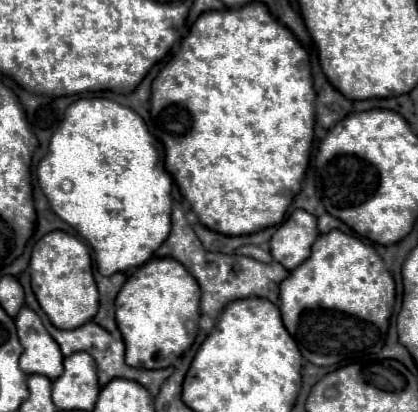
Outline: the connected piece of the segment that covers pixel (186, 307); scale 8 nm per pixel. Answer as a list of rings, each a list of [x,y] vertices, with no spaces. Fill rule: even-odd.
[[[151,259],[121,287],[117,299],[117,325],[125,341],[125,361],[141,369],[165,369],[181,357],[199,331],[199,285],[175,259]]]

